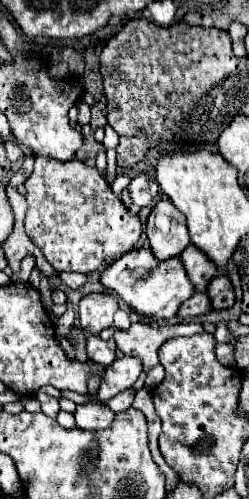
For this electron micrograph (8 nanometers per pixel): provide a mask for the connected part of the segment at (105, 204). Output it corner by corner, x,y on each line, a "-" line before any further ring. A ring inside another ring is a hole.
35,157
35,169
31,177
25,181
27,187
27,217
25,217
25,233
37,245
45,259
61,273
61,271
79,271
79,273
91,273
91,271
105,271
113,261
129,253
141,233
143,223
139,215
133,215
123,201
113,193
111,185
105,181
105,177
97,171
97,167
89,167
79,159
73,161
57,161
51,157

